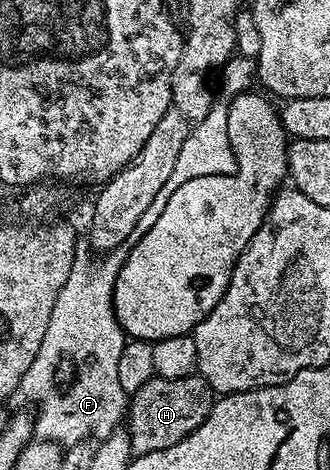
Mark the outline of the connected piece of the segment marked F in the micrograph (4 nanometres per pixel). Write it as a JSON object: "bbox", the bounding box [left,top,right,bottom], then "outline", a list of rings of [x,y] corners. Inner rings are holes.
{"bbox":[21,241,126,448],"outline":[[[77,241],[76,259],[62,292],[58,292],[46,336],[42,336],[42,348],[38,348],[38,355],[26,370],[26,376],[21,382],[23,394],[36,403],[33,421],[35,437],[46,442],[57,442],[61,448],[69,448],[68,446],[90,437],[91,434],[96,440],[109,438],[121,425],[126,414],[126,395],[122,384],[118,384],[118,356],[122,356],[126,335],[121,330],[112,307],[112,289],[120,270],[114,270],[115,278],[110,278],[108,274],[102,276],[100,270],[100,276],[94,274],[96,280],[90,280],[88,264],[92,266],[96,261],[90,253],[89,243]]]}

